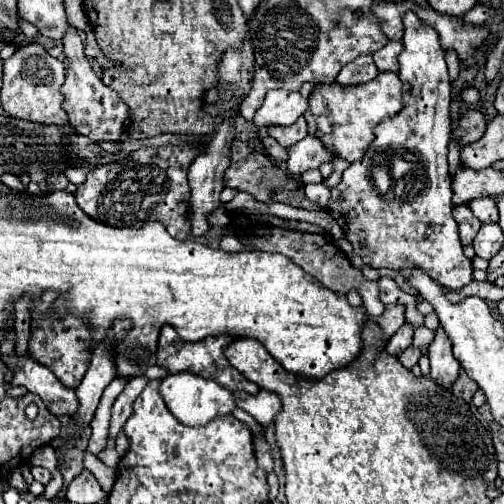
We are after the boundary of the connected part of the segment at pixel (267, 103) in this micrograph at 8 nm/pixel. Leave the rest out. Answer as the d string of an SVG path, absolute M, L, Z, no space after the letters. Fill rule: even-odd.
M270 90L264 98L264 104L254 114L256 126L290 126L294 124L308 108L308 100L300 92L288 90Z

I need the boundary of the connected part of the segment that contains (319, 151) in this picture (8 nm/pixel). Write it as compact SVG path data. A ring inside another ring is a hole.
M308 134L304 140L288 146L286 168L290 174L300 176L302 172L306 172L310 168L318 168L322 162L328 162L332 158L334 156L328 154L328 150L322 146L322 142Z

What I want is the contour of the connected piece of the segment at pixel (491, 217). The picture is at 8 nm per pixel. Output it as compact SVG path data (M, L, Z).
M476 198L476 200L472 200L468 206L470 206L472 214L474 214L480 222L484 222L484 224L488 224L488 222L498 222L498 208L496 208L496 202L494 202L492 198Z

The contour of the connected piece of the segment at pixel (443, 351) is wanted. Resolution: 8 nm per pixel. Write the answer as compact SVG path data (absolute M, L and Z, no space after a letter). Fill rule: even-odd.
M442 328L436 330L436 338L430 344L428 356L430 356L430 366L432 366L430 378L440 386L450 388L458 378L460 364L456 362L454 354L452 354L452 342L448 340L448 336Z

